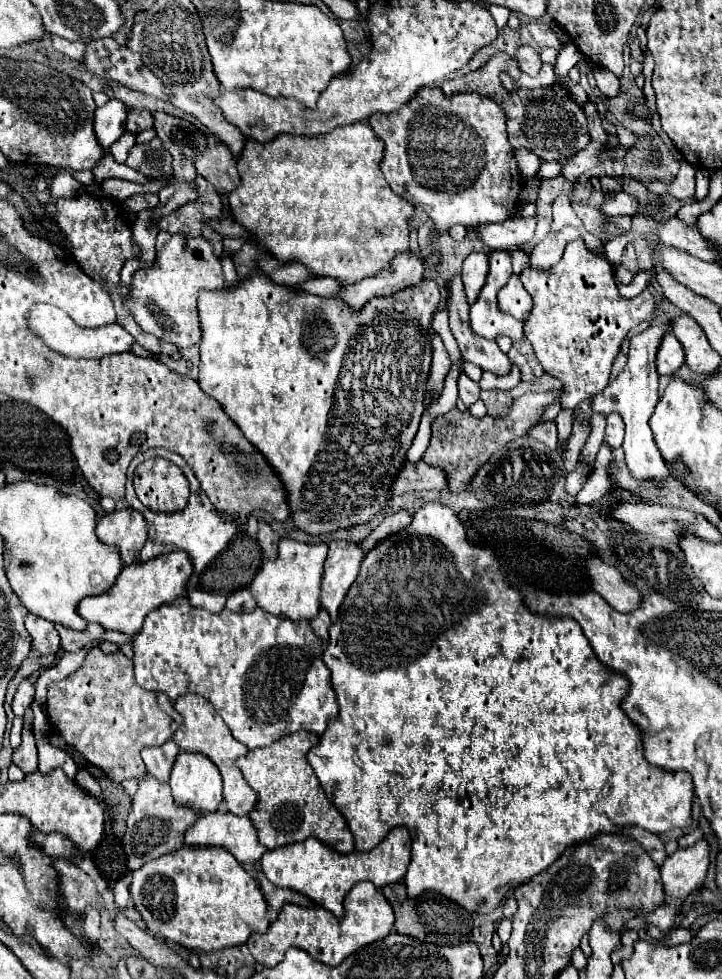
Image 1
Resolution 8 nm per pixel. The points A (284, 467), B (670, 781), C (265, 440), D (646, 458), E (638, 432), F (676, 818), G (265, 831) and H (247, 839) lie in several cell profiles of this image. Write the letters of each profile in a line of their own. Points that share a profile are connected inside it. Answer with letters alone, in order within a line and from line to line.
A C
B F
D E
G
H

